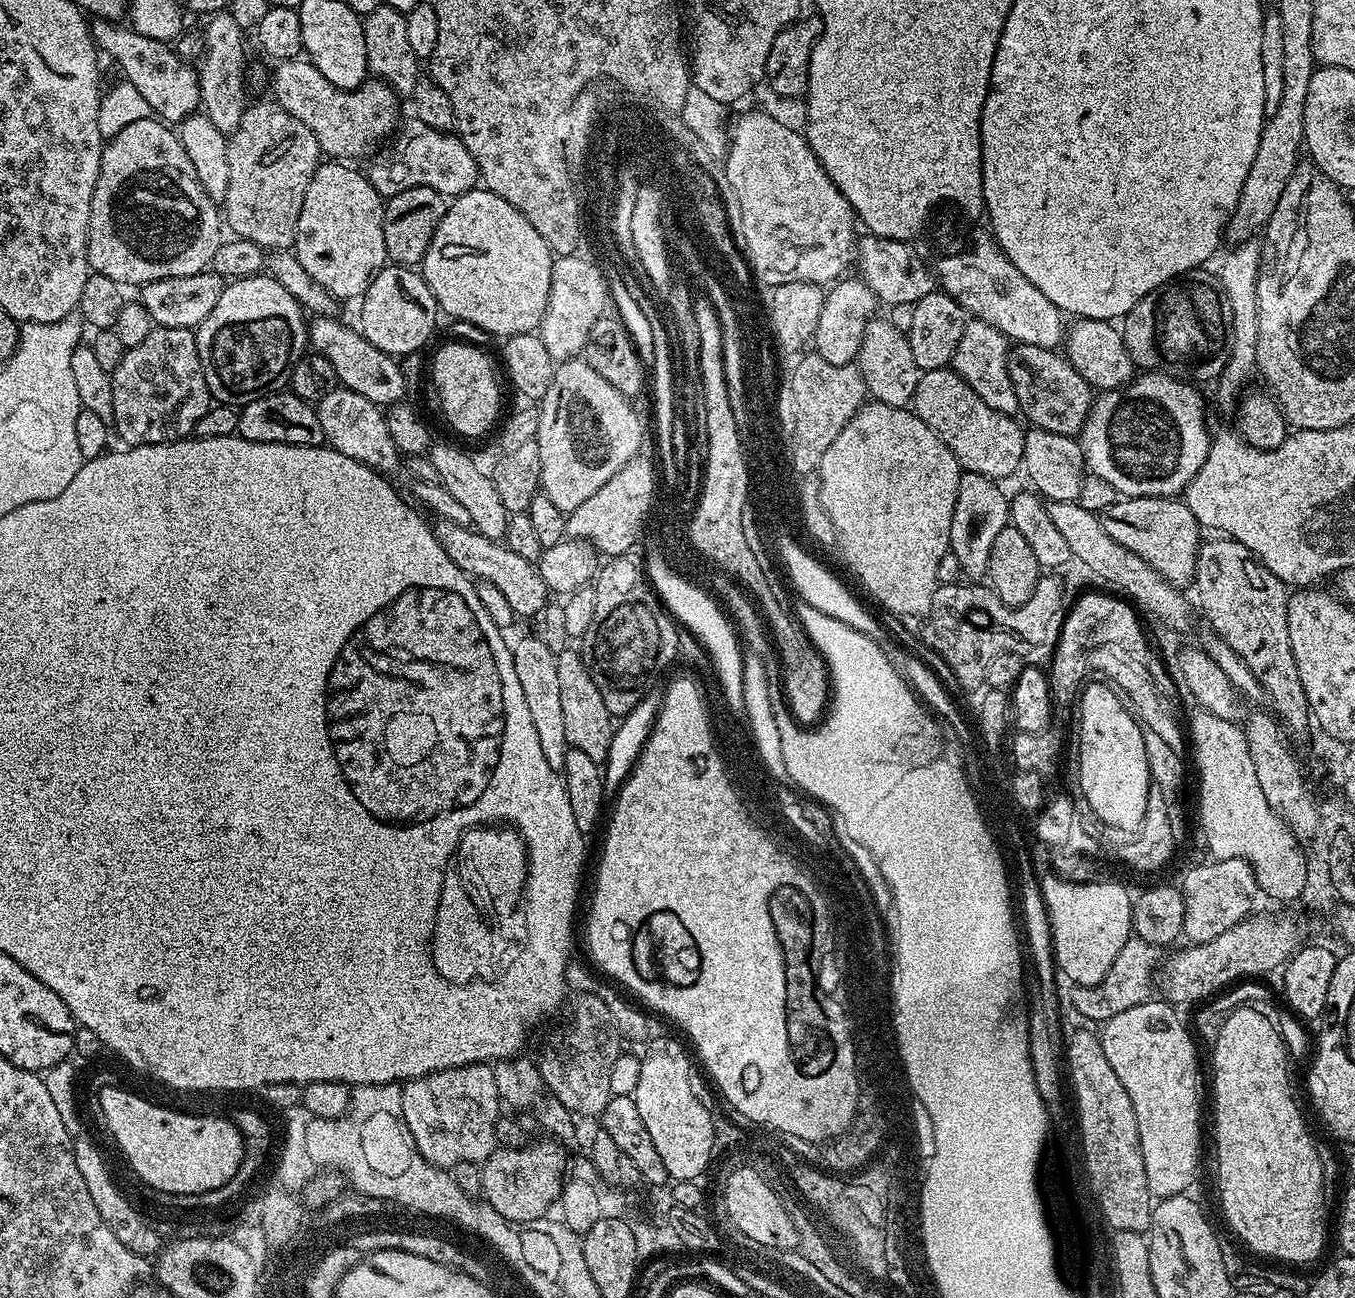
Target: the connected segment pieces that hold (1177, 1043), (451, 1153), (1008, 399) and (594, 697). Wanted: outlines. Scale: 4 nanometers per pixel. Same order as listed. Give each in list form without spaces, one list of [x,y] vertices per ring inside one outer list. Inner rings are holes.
[[[1156,999],[1130,1006],[1130,1010],[1122,1010],[1122,1014],[1103,1021],[1104,1032],[1099,1033],[1099,1038],[1114,1074],[1118,1074],[1122,1086],[1126,1086],[1126,1094],[1130,1094],[1130,1102],[1134,1102],[1142,1162],[1146,1162],[1146,1182],[1158,1198],[1163,1198],[1185,1195],[1200,1168],[1200,1064],[1196,1061],[1196,1044],[1176,1008]]]
[[[491,1063],[467,1064],[403,1081],[398,1092],[400,1114],[404,1117],[422,1158],[426,1158],[428,1164],[445,1170],[451,1170],[458,1163],[474,1163],[480,1166],[496,1151],[498,1141],[495,1138],[495,1124],[502,1116],[502,1101],[498,1094],[498,1085],[494,1083],[492,1069]]]
[[[969,319],[966,330],[962,330],[962,339],[958,342],[958,350],[954,352],[954,358],[950,365],[953,372],[957,372],[961,378],[994,410],[1002,414],[1015,417],[1020,412],[1018,394],[1014,392],[1014,382],[1010,380],[1008,369],[1008,354],[1010,341],[1007,336],[1002,335],[990,322]]]
[[[568,646],[563,652],[557,652],[556,665],[558,666],[558,687],[568,747],[582,750],[593,762],[603,765],[610,754],[614,717],[606,708],[594,678],[591,677],[591,672],[584,663],[584,658],[575,647],[572,649],[572,646]]]

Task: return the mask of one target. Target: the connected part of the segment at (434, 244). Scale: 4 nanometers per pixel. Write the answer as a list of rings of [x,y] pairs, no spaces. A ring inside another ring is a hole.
[[[477,186],[471,192],[464,192],[449,203],[446,214],[442,218],[442,222],[438,222],[438,230],[434,230],[434,238],[424,255],[422,275],[424,281],[430,286],[439,311],[443,315],[445,312],[446,315],[453,316],[456,320],[465,320],[466,323],[473,324],[474,327],[481,328],[482,331],[489,332],[492,336],[507,338],[509,336],[517,336],[523,332],[535,333],[539,329],[540,319],[544,317],[544,311],[546,310],[546,302],[550,298],[550,278],[552,277],[553,259],[554,253],[542,238],[542,234],[538,234],[538,230],[534,230],[534,226],[530,226],[530,222],[526,222],[526,218],[521,212],[514,210],[514,206],[510,206],[510,202],[498,198],[498,194]]]

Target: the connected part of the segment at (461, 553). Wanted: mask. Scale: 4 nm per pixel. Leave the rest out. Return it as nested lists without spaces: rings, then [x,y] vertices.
[[[437,519],[434,531],[442,550],[446,550],[446,554],[450,554],[452,561],[467,576],[476,580],[494,582],[494,586],[498,586],[498,590],[502,590],[506,602],[510,602],[510,610],[517,617],[539,617],[544,607],[550,603],[550,593],[546,582],[542,582],[539,567],[533,561],[522,558],[522,554],[510,550],[501,541],[486,538],[471,527],[463,528],[449,520]]]

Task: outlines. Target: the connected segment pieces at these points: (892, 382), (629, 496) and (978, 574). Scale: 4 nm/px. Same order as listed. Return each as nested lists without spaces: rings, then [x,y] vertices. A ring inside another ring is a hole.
[[[873,318],[868,323],[868,329],[862,338],[858,367],[868,387],[868,396],[873,401],[886,406],[908,408],[914,398],[914,392],[918,390],[922,370],[918,362],[914,362],[914,354],[910,354],[907,335],[898,331],[892,325],[891,319],[880,319]]]
[[[636,455],[622,470],[619,470],[601,489],[591,494],[582,505],[567,513],[567,535],[577,540],[585,540],[605,557],[622,555],[637,547],[637,531],[640,529],[641,516],[648,507],[652,490],[652,474],[657,467],[653,461],[643,460],[643,455]]]
[[[961,471],[958,482],[958,498],[954,502],[954,518],[950,526],[950,550],[958,558],[961,573],[969,581],[980,582],[987,577],[990,550],[1003,528],[1010,524],[1008,518],[1009,497],[997,481],[982,474]]]

